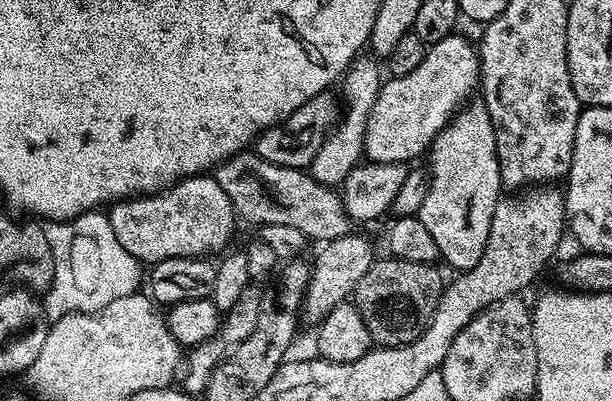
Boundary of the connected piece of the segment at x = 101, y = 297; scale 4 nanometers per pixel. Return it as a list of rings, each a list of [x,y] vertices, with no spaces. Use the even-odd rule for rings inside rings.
[[[106,211],[82,212],[70,222],[48,223],[45,238],[49,238],[53,250],[53,278],[41,300],[48,321],[57,321],[74,312],[99,312],[109,302],[140,291],[139,279],[145,276],[141,261],[117,242]]]

